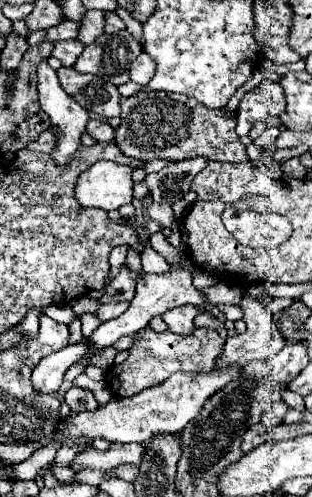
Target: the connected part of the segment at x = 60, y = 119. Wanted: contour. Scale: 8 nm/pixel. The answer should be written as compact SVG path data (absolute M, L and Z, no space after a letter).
M43 59L39 65L37 65L37 89L39 89L39 103L41 103L41 109L49 115L51 123L57 127L57 135L59 135L59 145L55 147L55 161L57 163L67 163L69 157L77 151L79 143L81 143L81 133L85 131L85 125L89 121L89 115L87 111L77 103L73 101L61 87L59 83L59 77L57 77L57 71L49 67L47 59Z

